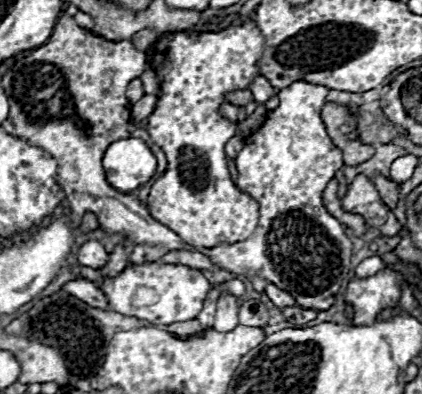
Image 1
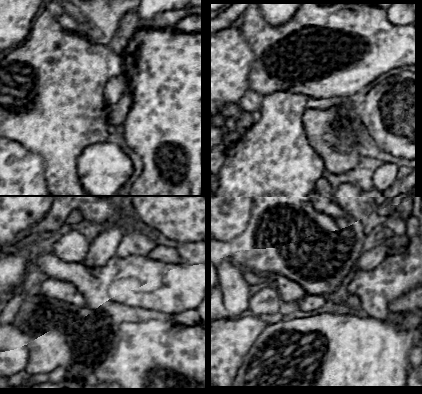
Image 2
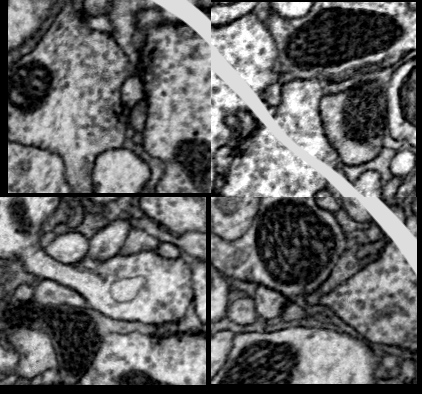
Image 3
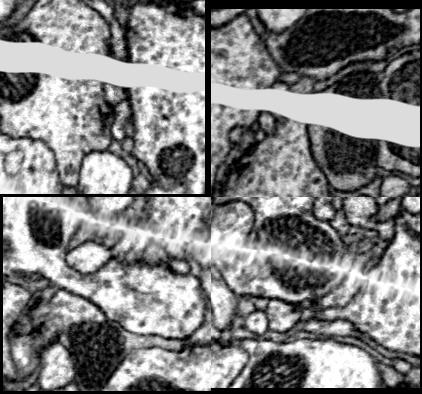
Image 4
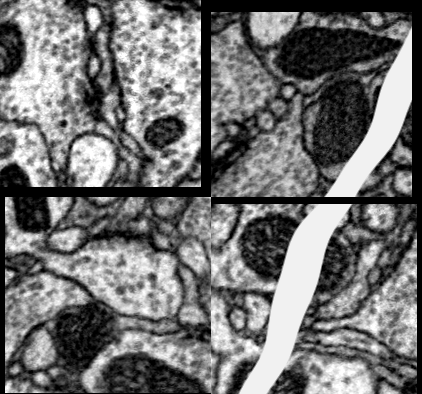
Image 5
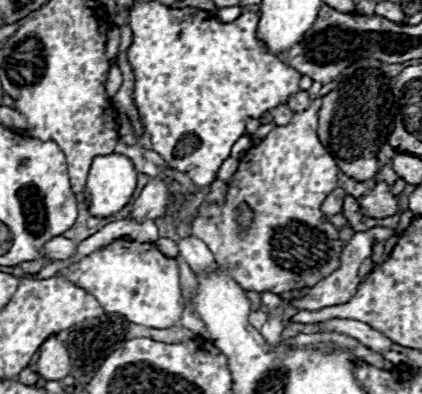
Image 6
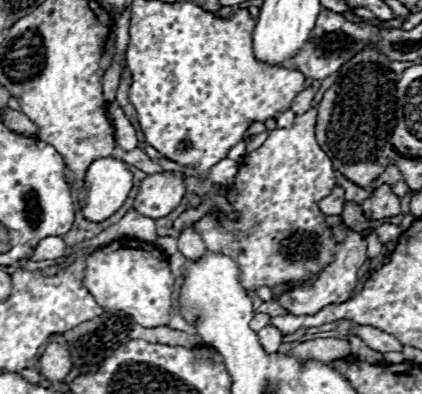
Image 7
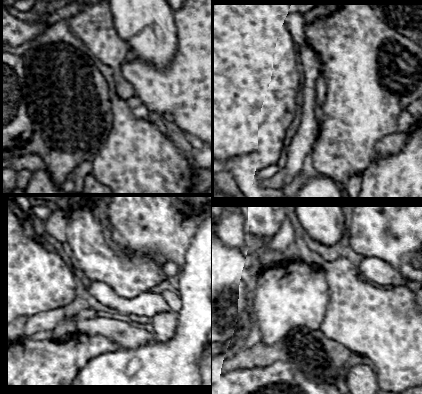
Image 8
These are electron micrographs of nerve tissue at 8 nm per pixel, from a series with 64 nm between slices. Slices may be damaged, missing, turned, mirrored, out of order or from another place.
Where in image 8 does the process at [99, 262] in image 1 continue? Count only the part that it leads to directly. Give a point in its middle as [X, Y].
[373, 269]

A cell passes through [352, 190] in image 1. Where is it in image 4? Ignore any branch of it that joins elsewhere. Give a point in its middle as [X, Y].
[360, 207]

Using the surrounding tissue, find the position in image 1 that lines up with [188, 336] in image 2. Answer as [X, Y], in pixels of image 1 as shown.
[184, 347]

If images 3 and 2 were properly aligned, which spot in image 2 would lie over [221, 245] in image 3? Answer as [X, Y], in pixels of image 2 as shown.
[217, 249]

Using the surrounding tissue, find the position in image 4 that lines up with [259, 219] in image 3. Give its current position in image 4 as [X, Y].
[256, 232]

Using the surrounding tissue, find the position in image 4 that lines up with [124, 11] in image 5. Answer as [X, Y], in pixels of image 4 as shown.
[135, 11]

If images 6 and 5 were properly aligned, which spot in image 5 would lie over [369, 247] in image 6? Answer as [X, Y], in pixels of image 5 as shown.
[375, 259]

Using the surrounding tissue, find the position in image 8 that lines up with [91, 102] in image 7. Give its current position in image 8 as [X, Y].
[330, 117]

